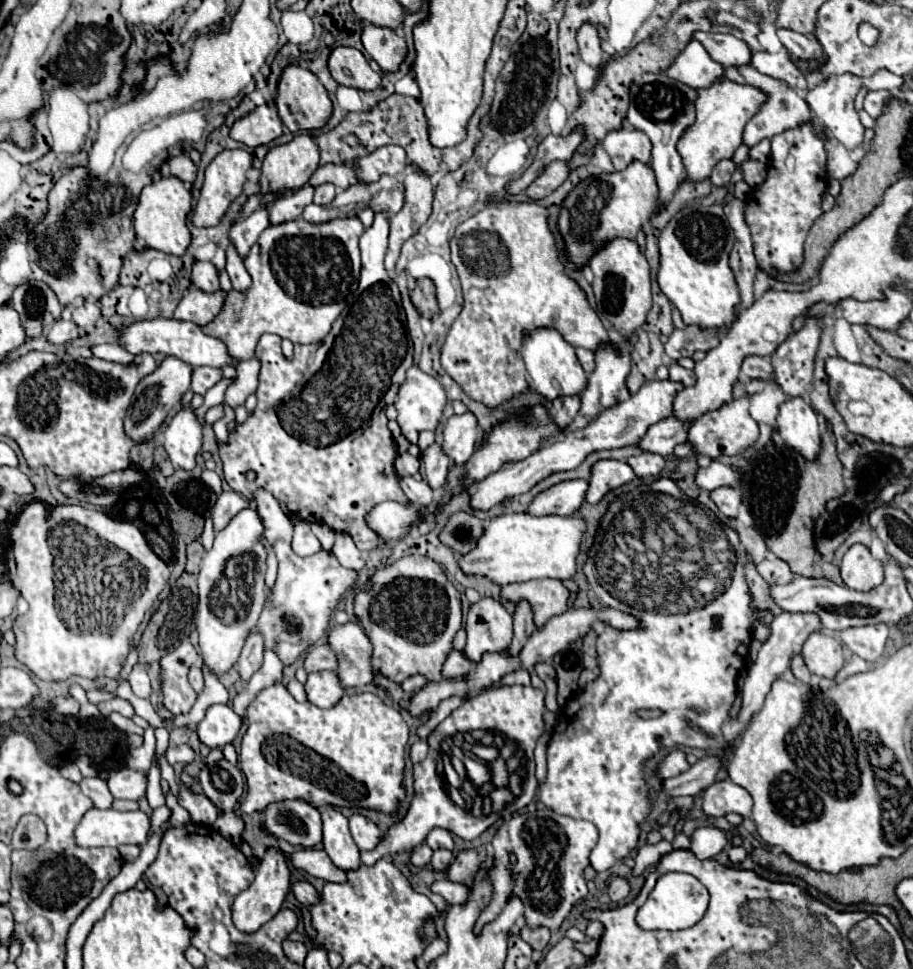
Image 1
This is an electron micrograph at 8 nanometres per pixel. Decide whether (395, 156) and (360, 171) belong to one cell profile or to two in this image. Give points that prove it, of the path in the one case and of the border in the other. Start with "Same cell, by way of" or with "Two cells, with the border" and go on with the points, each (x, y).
Same cell, by way of (390, 167), (369, 163)

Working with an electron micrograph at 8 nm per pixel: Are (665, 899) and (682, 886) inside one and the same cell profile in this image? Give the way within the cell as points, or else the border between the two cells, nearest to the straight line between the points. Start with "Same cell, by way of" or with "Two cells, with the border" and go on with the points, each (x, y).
Same cell, by way of (675, 897)

